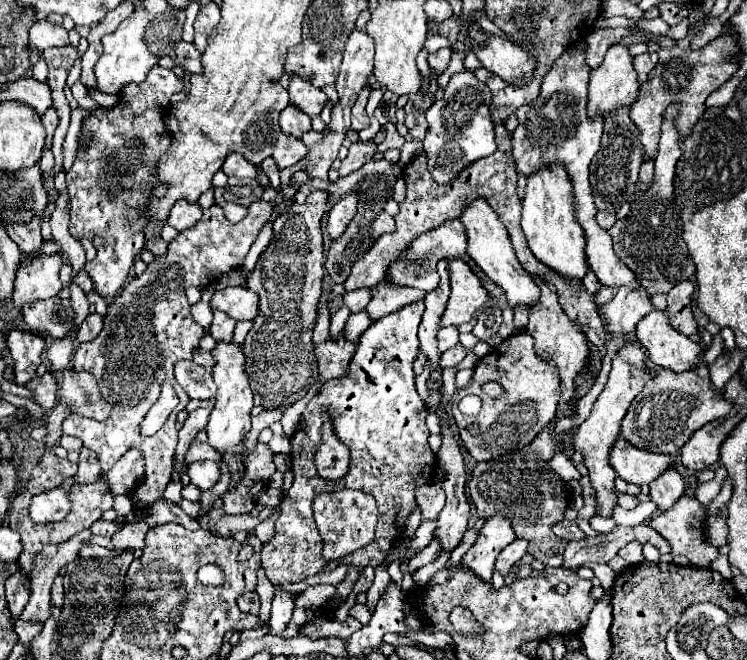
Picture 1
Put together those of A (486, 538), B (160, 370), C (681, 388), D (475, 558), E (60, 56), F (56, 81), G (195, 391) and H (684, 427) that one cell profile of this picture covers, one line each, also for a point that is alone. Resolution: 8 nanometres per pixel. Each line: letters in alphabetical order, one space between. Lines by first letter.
A D
B
C H
E F
G

